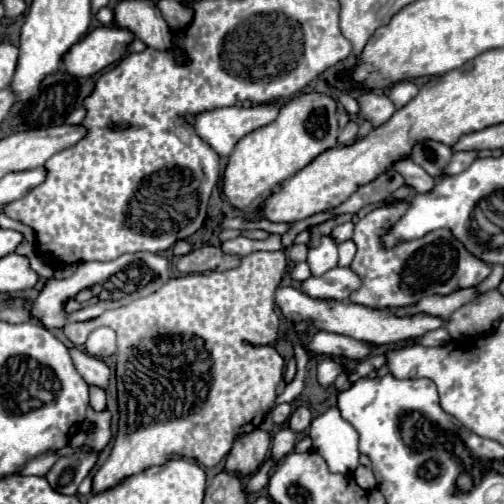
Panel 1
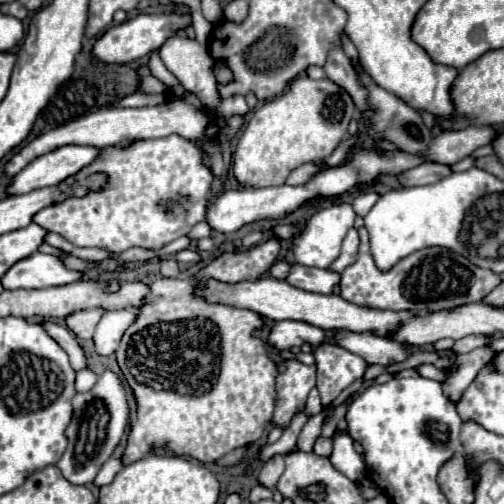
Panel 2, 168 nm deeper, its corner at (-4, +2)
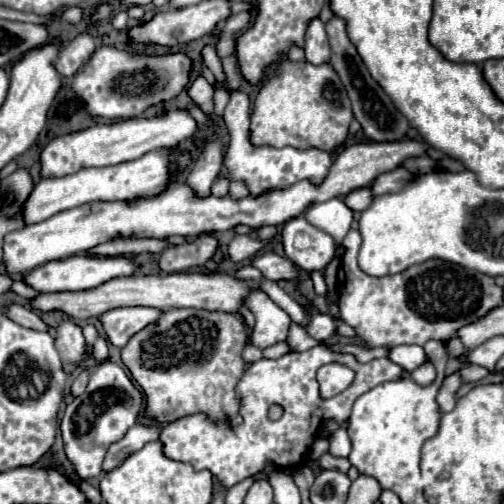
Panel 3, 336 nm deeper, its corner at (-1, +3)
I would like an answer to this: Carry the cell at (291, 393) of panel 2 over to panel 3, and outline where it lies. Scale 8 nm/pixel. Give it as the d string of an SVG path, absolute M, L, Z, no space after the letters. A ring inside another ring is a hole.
M317 345L303 353L289 351L279 359L259 359L257 363L251 363L247 367L241 381L237 383L237 399L243 417L243 423L239 427L231 427L227 419L211 421L209 417L205 417L205 413L195 413L165 425L159 441L163 443L165 455L169 459L191 463L195 471L211 471L223 487L233 487L235 483L253 477L255 473L263 471L267 463L273 463L281 469L291 467L291 471L295 471L297 467L303 467L307 463L311 445L317 439L323 421L347 421L351 407L359 395L367 393L379 383L399 381L401 373L403 367L393 363L391 359L373 359L369 363L359 363L353 355L331 351L327 345ZM327 363L343 363L357 373L353 385L331 399L323 399L319 395L319 383L315 379L317 369ZM271 403L281 403L285 409L279 421L269 421L267 417Z

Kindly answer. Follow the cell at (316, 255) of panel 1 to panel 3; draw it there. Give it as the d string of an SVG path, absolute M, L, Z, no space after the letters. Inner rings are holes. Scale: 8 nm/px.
M295 217L283 227L285 255L305 271L321 271L335 257L335 241L325 231Z

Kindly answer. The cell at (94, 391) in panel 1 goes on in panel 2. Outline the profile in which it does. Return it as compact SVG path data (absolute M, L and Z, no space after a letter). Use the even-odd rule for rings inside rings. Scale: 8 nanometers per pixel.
M80 370L76 374L76 390L78 392L88 392L96 384L96 374L92 370Z

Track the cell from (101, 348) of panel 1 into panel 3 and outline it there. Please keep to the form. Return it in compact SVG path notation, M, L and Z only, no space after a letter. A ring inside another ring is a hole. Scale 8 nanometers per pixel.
M121 307L103 313L99 319L107 331L107 339L115 347L125 347L129 337L145 329L145 325L157 323L161 313L163 313L161 309L153 309L153 307Z

